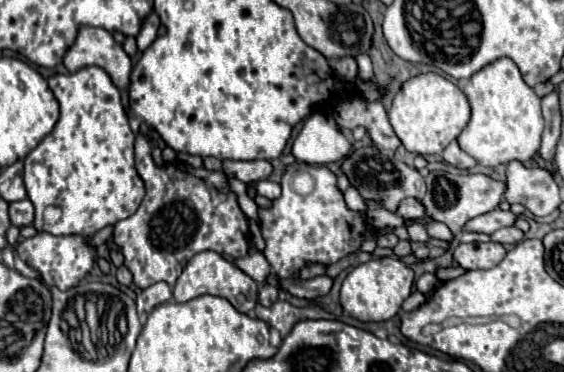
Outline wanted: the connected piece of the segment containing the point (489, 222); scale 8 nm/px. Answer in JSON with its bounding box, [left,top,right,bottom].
[464,209,516,235]

